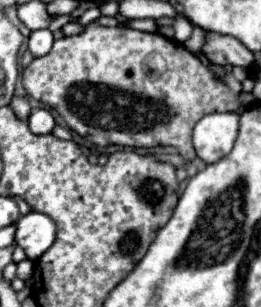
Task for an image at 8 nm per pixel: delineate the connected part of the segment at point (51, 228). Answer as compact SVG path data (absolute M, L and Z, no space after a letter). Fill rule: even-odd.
M30 210L16 222L16 244L24 248L30 260L38 260L54 242L56 224L50 216Z

